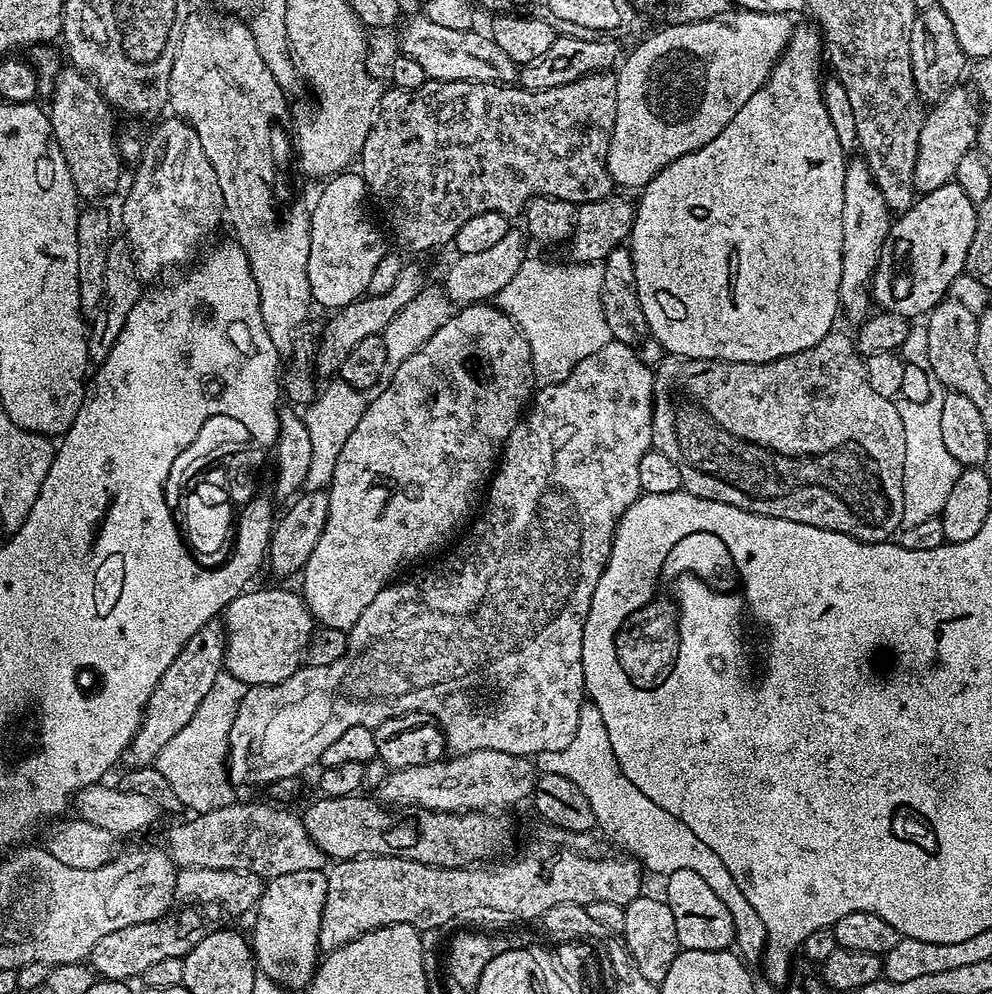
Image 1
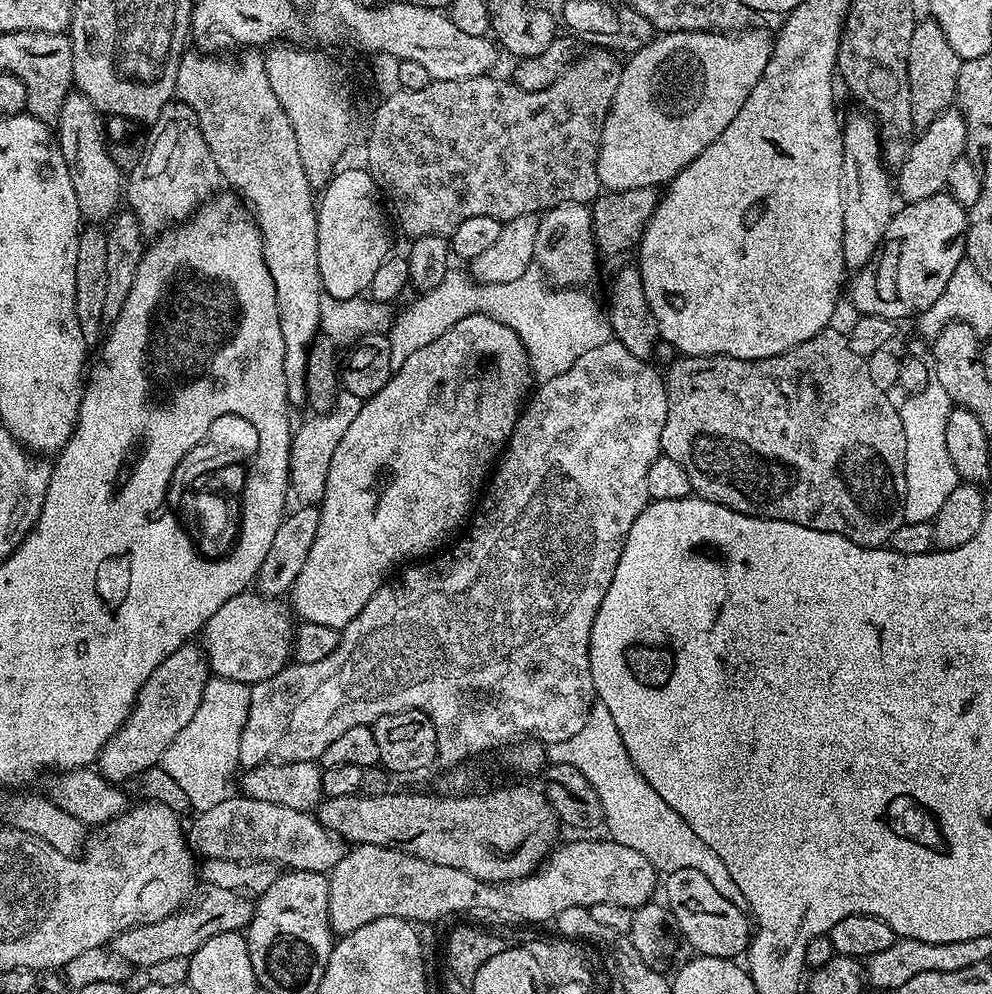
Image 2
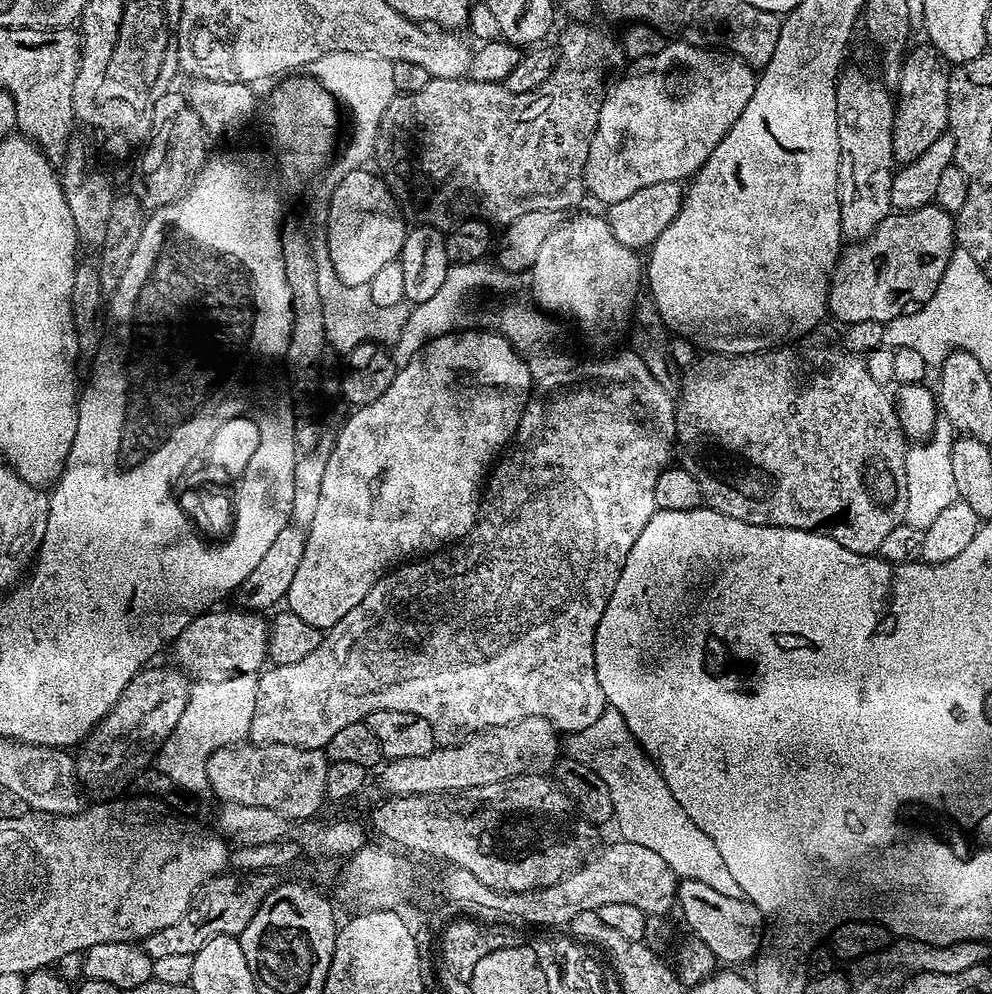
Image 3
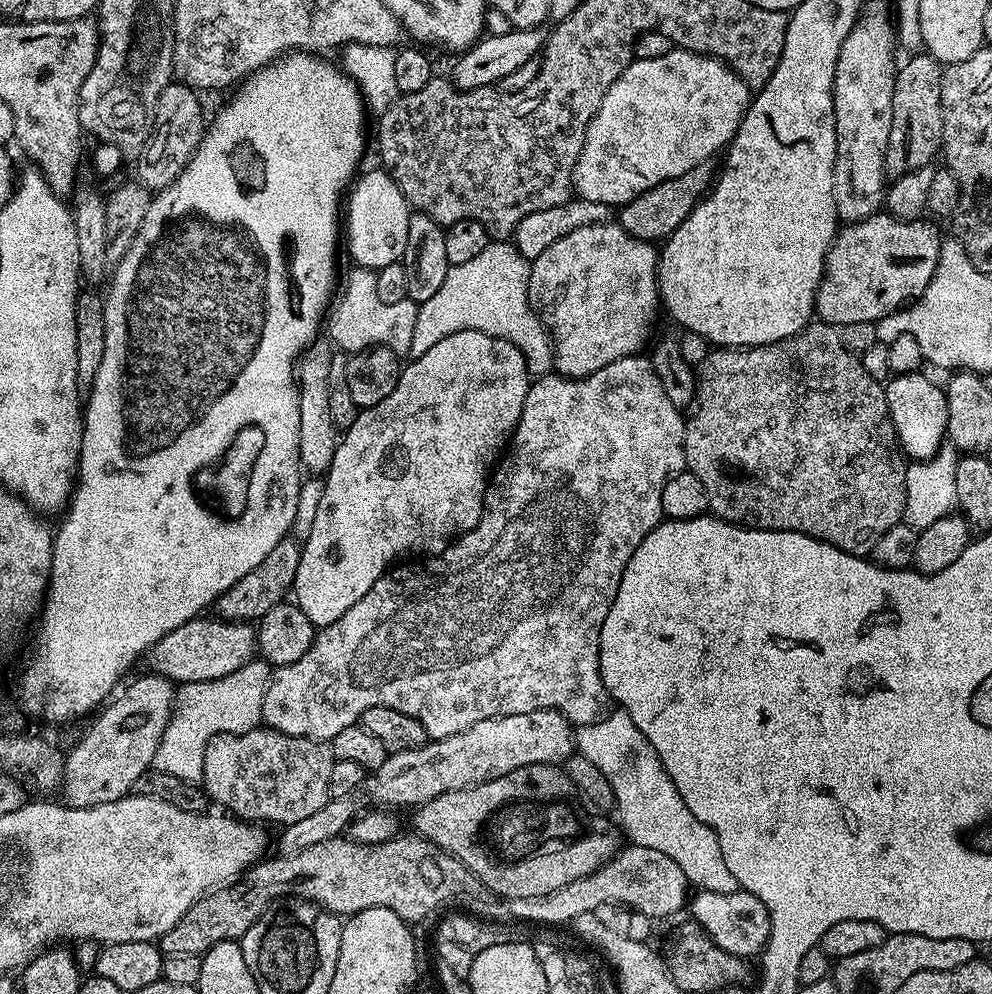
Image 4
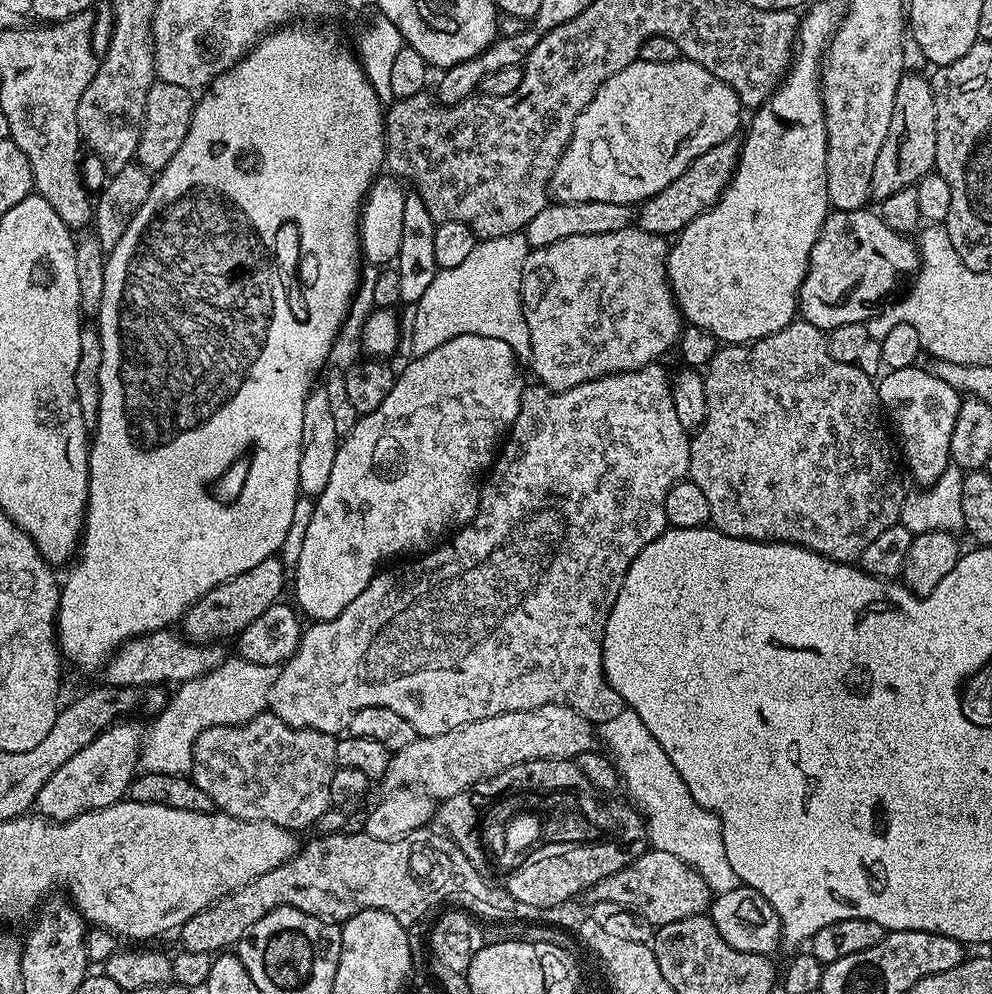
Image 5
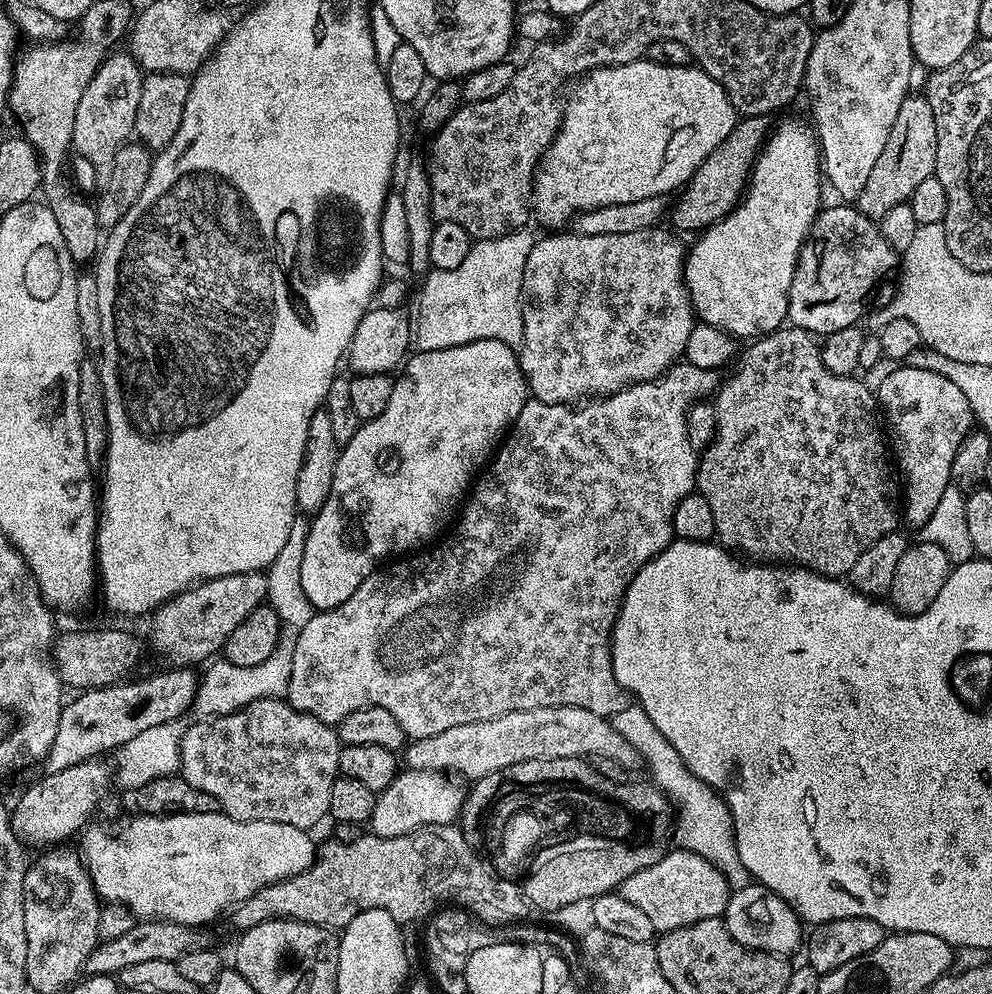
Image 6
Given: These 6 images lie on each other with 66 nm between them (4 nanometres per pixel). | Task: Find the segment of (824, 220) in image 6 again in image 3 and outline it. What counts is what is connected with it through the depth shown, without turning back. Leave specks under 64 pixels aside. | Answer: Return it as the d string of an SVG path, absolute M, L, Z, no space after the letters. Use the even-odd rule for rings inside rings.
M933 202L909 212L893 211L868 237L849 243L841 251L836 268L832 271L832 280L828 283L830 316L841 320L844 326L854 322L878 322L885 325L913 306L925 304L934 290L938 290L938 282L942 282L942 274L946 274L946 266L957 246L953 213L942 210L939 204Z

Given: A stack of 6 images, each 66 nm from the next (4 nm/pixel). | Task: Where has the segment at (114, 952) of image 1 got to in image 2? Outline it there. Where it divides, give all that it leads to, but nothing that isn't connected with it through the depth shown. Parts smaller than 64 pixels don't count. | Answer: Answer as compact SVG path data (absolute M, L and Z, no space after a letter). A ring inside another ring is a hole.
M201 883L176 911L158 922L134 926L110 941L111 951L122 958L133 969L146 970L163 962L166 958L188 958L193 956L210 938L223 932L239 932L247 929L252 921L254 904L247 895L222 890L222 886Z

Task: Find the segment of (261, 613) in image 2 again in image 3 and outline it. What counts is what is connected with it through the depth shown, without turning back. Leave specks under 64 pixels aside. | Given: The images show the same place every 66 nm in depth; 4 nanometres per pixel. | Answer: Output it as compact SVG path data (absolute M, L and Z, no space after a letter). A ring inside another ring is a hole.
M239 607L223 608L209 610L194 618L174 641L175 663L193 681L226 682L226 678L256 674L265 667L264 659L269 659L269 621L264 621L265 617L258 612L241 610Z

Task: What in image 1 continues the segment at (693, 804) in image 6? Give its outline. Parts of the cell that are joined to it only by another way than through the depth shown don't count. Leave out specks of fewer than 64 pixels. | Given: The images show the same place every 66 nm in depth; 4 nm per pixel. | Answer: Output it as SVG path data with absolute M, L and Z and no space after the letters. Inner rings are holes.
M590 702L581 706L578 714L578 734L574 734L574 742L570 742L566 750L539 752L534 757L534 763L540 772L558 774L574 782L574 786L578 786L578 790L586 794L590 810L594 810L596 828L604 831L618 847L625 848L620 850L639 860L649 873L657 872L660 878L666 878L674 870L694 870L702 874L702 878L708 881L710 890L714 890L714 894L718 894L718 898L726 902L726 910L730 910L734 918L735 951L749 965L759 965L763 961L768 939L766 925L762 923L762 918L758 918L758 910L750 906L746 894L742 894L738 882L734 882L734 874L726 870L718 854L714 854L714 850L710 850L710 846L706 846L702 838L698 838L698 834L694 834L694 830L686 826L686 822L674 818L674 814L650 802L650 798L646 798L646 794L642 794L642 790L638 790L638 786L634 786L634 782L630 782L630 778L622 774L610 746L610 734L606 734L602 714L598 714L598 706Z

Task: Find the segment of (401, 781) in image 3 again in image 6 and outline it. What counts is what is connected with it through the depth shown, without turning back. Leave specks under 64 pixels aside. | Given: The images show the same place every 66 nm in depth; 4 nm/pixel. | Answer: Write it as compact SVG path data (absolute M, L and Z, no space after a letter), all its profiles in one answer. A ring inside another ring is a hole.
M554 706L553 708L535 708L534 710L514 710L510 714L502 714L498 718L479 720L478 722L466 722L462 726L450 726L450 730L442 730L442 734L411 741L403 749L402 760L409 769L414 772L443 772L456 774L461 772L472 780L480 780L483 776L492 778L498 770L504 770L514 763L524 762L526 759L556 759L585 757L592 754L602 754L603 757L613 759L621 769L632 768L641 763L640 756L614 730L611 719L590 714L590 710L582 710L578 706Z

